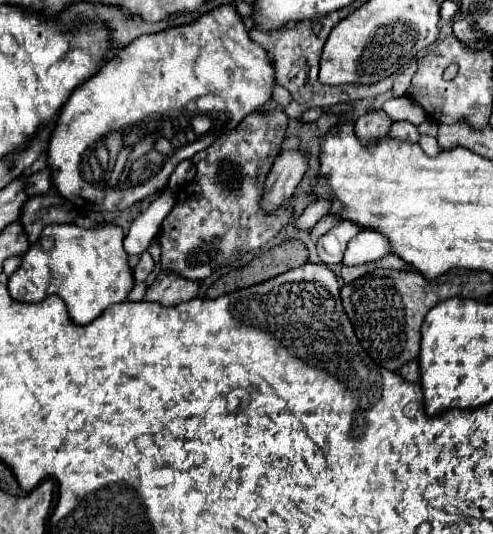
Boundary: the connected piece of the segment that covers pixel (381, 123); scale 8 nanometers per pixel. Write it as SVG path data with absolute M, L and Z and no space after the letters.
M373 110L373 112L363 114L355 122L355 134L363 142L371 142L371 140L383 138L389 132L389 126L391 126L391 118L383 110Z

